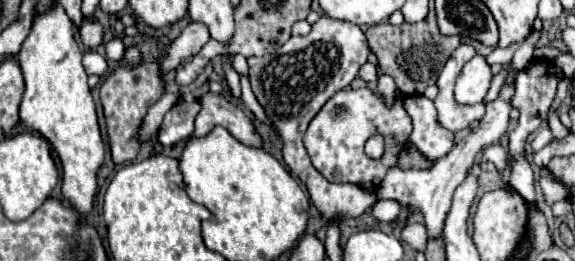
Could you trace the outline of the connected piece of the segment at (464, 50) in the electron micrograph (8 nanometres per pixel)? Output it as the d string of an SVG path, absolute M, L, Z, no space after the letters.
M460 44L452 58L448 58L444 70L440 72L436 86L438 86L438 96L434 100L436 112L438 112L438 122L440 126L452 130L452 132L460 132L462 128L468 128L474 120L480 120L485 114L485 105L478 103L475 105L460 105L454 100L454 80L460 74L462 66L474 56L474 48L470 44Z

